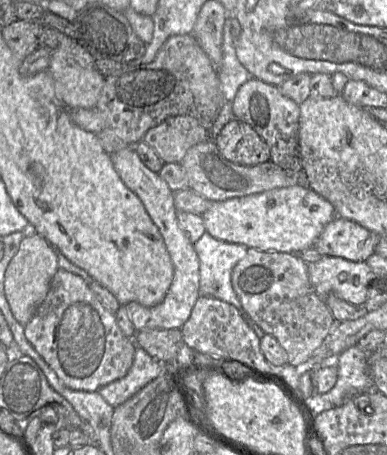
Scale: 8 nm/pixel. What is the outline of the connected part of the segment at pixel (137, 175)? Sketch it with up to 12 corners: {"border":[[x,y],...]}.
{"border":[[134,146],[110,156],[159,229],[174,268],[161,303],[126,310],[136,332],[181,329],[200,263],[174,193]]}

